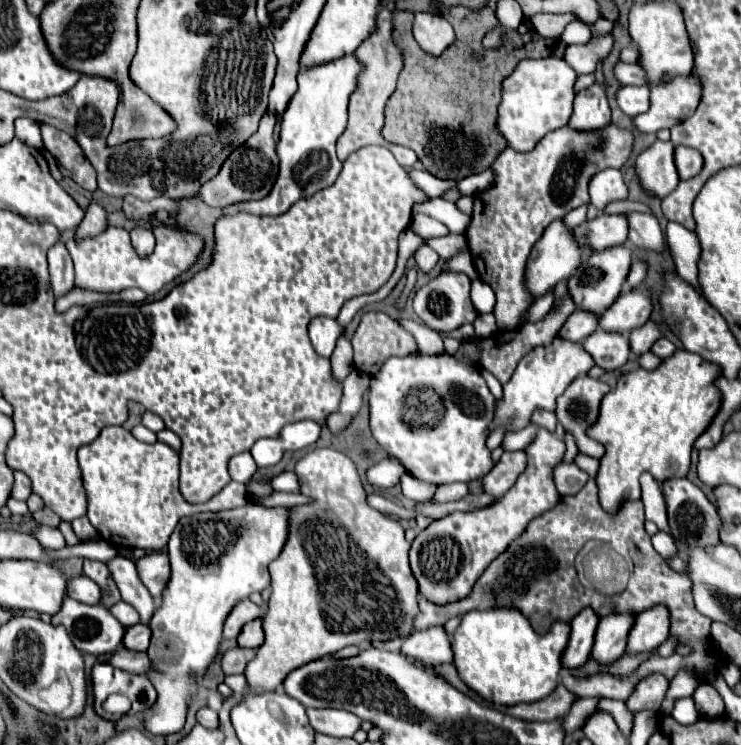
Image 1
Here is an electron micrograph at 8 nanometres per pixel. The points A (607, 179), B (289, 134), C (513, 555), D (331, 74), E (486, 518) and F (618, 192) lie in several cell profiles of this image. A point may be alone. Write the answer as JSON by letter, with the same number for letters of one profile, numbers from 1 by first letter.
{"A":1,"B":2,"C":3,"D":2,"E":4,"F":1}

